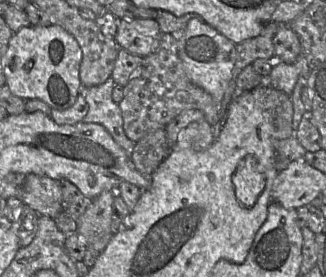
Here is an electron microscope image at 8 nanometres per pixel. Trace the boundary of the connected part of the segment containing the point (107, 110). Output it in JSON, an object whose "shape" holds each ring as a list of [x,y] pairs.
{"shape":[[[110,77],[103,84],[81,88],[80,94],[85,97],[89,107],[82,122],[104,126],[115,142],[130,156],[135,142],[127,137],[123,127],[121,110],[112,99],[114,85],[115,82]]]}

